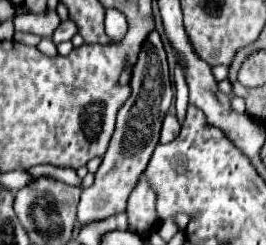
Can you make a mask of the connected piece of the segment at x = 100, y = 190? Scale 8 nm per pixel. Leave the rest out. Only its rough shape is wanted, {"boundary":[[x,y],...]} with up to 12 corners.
{"boundary":[[157,29],[141,45],[131,95],[81,225],[125,211],[173,101]]}

